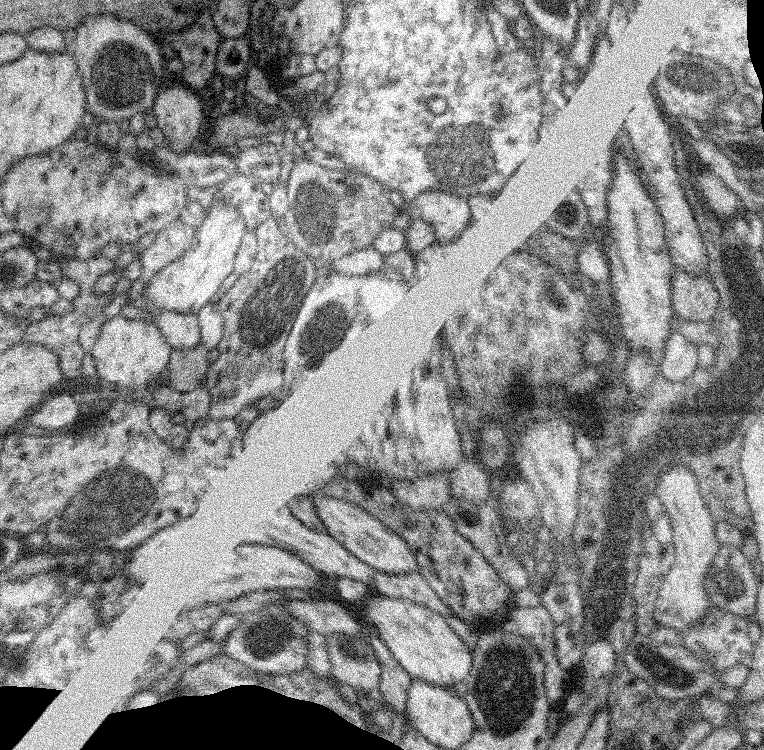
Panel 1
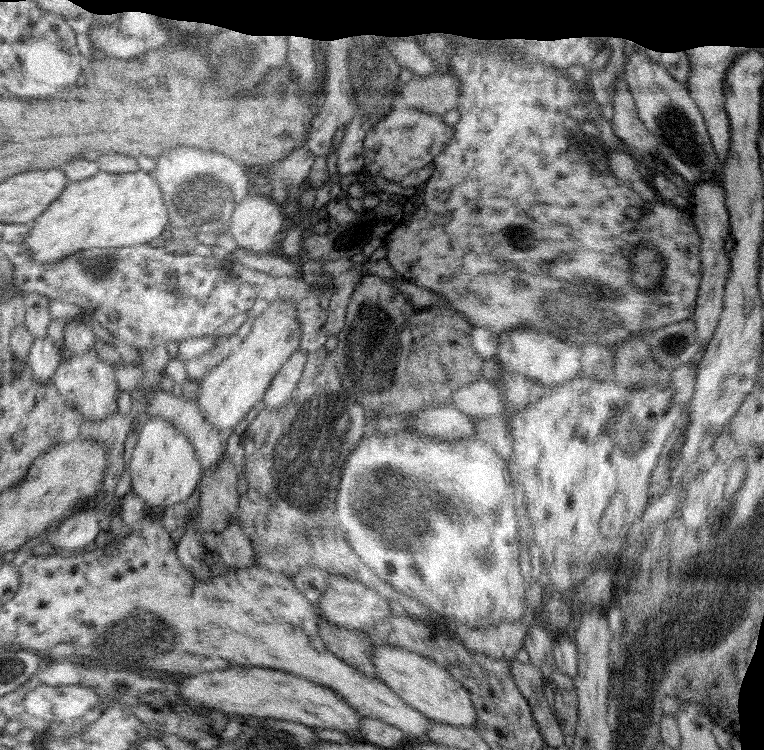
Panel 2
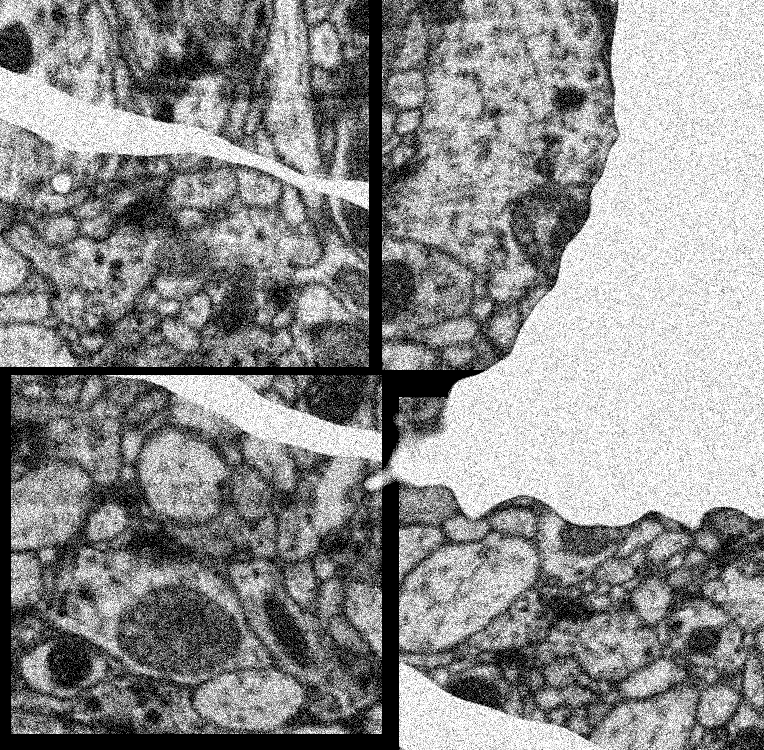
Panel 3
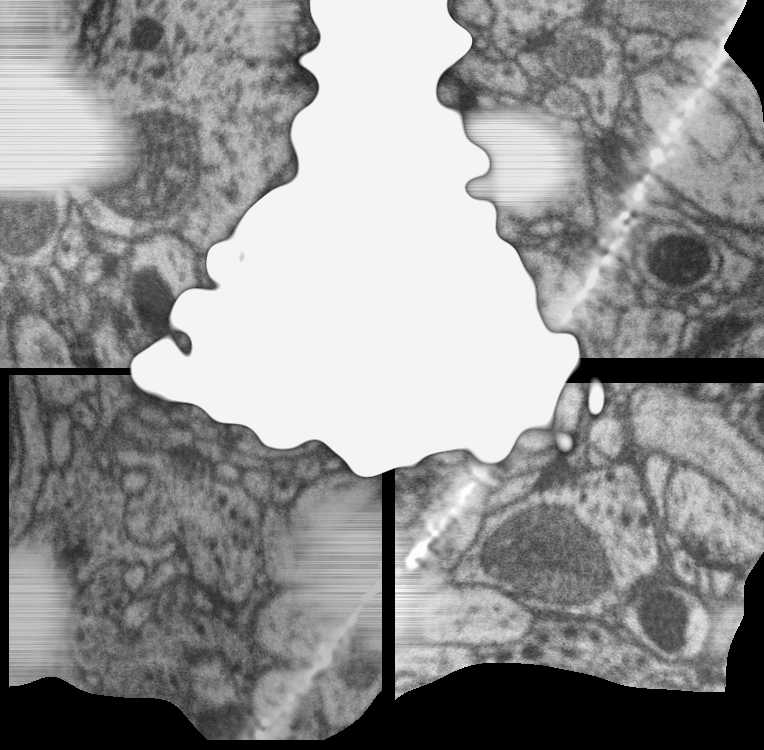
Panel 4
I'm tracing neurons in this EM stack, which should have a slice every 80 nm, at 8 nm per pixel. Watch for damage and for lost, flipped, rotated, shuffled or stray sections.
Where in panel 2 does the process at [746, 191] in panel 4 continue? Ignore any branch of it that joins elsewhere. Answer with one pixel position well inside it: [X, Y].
[114, 210]

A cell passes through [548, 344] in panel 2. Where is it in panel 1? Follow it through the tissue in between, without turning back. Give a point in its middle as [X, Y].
[450, 215]

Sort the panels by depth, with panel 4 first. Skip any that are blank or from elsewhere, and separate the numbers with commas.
4, 3, 1, 2

